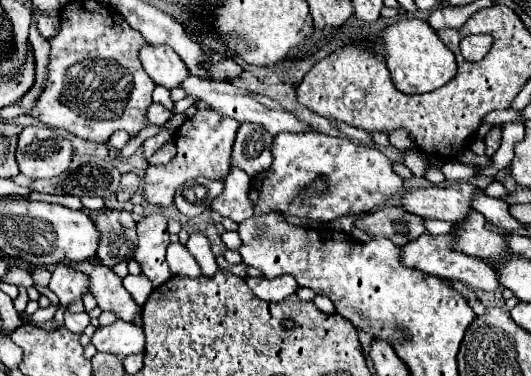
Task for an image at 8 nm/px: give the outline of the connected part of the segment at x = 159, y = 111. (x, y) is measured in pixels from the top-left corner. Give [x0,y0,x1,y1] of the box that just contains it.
[146,104,170,126]

